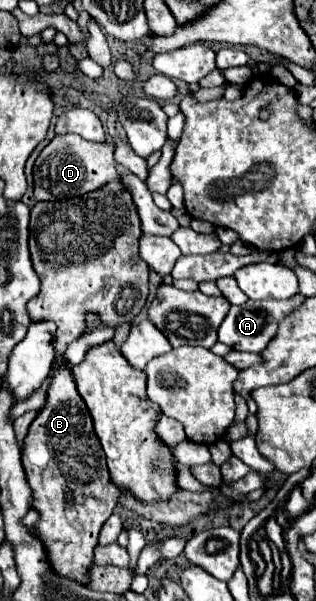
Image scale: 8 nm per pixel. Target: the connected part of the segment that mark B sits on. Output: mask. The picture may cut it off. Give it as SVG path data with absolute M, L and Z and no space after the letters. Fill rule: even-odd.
M60 364L52 370L46 404L38 412L24 440L22 464L34 492L32 508L36 508L42 516L34 534L38 534L38 538L46 544L50 564L54 564L62 576L70 576L86 584L86 568L92 564L98 532L106 518L114 512L122 490L110 482L104 450L96 438L92 416L76 390L72 368L68 364ZM40 450L46 450L42 460Z

